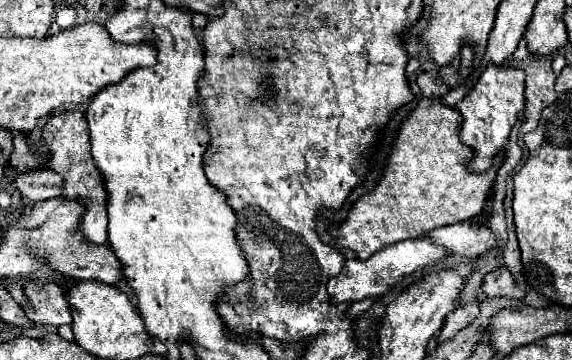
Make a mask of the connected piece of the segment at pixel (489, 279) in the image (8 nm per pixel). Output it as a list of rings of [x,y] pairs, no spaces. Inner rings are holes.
[[[498,267],[486,273],[482,281],[482,291],[486,297],[508,297],[508,299],[522,299],[526,293],[514,283],[510,271],[506,267]]]

